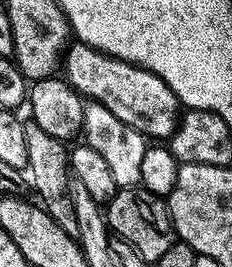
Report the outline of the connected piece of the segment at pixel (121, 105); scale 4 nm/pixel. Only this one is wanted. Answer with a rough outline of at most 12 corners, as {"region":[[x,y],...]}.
{"region":[[80,41],[63,79],[123,125],[165,141],[175,93],[155,73]]}

